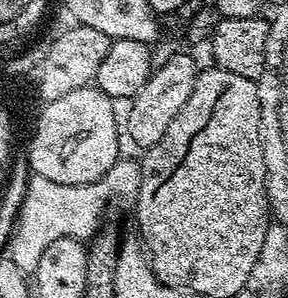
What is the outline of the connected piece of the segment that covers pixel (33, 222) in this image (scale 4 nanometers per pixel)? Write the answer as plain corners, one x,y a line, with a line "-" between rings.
120,158
96,182
81,184
80,186
68,186
60,182
52,182
52,178
31,175
27,182
27,196
25,207
21,211
21,219
26,219
26,260
27,265
37,264
40,254
56,238
71,236
77,240
86,242
98,231
98,221
102,216
102,207
109,200
133,201
138,195
142,170
137,159
126,160

